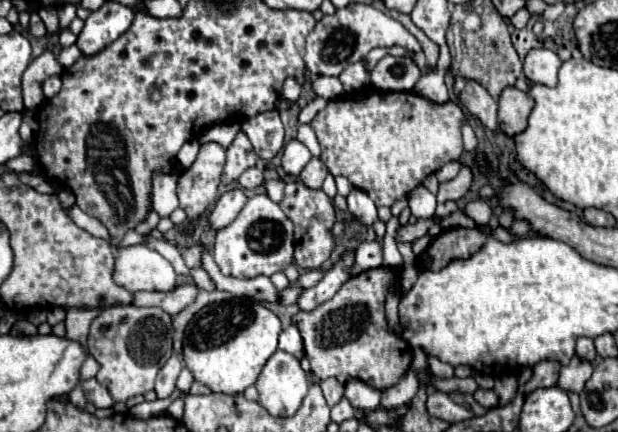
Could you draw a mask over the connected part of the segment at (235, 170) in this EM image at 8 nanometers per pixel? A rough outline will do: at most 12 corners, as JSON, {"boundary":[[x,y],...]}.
{"boundary":[[240,130],[228,146],[222,178],[234,184],[246,168],[256,164],[248,136]]}

